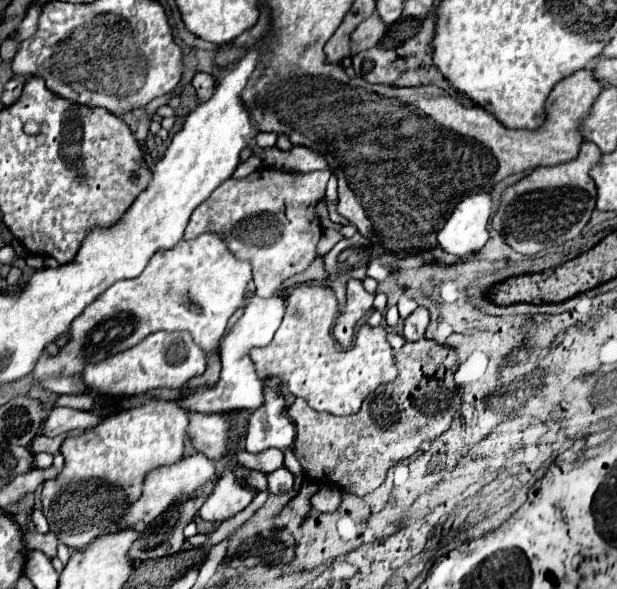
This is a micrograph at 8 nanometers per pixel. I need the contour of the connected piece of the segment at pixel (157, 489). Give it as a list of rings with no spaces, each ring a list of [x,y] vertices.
[[[196,453],[192,457],[186,457],[186,459],[180,459],[174,465],[154,469],[144,479],[144,487],[142,487],[140,499],[134,501],[130,505],[130,509],[126,509],[126,513],[122,515],[122,519],[118,521],[118,525],[122,529],[132,529],[138,523],[150,523],[150,521],[154,521],[160,513],[164,513],[174,503],[174,499],[178,499],[180,495],[192,495],[202,485],[206,485],[212,475],[214,475],[214,461],[210,461],[208,457],[202,457],[200,453]]]

